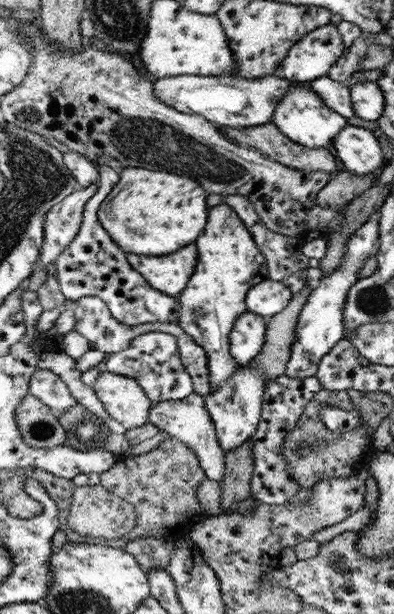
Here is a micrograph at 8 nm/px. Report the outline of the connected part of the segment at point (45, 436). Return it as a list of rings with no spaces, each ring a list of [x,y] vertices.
[[[28,393],[16,408],[18,429],[26,445],[53,448],[66,443],[66,429],[43,401]]]

